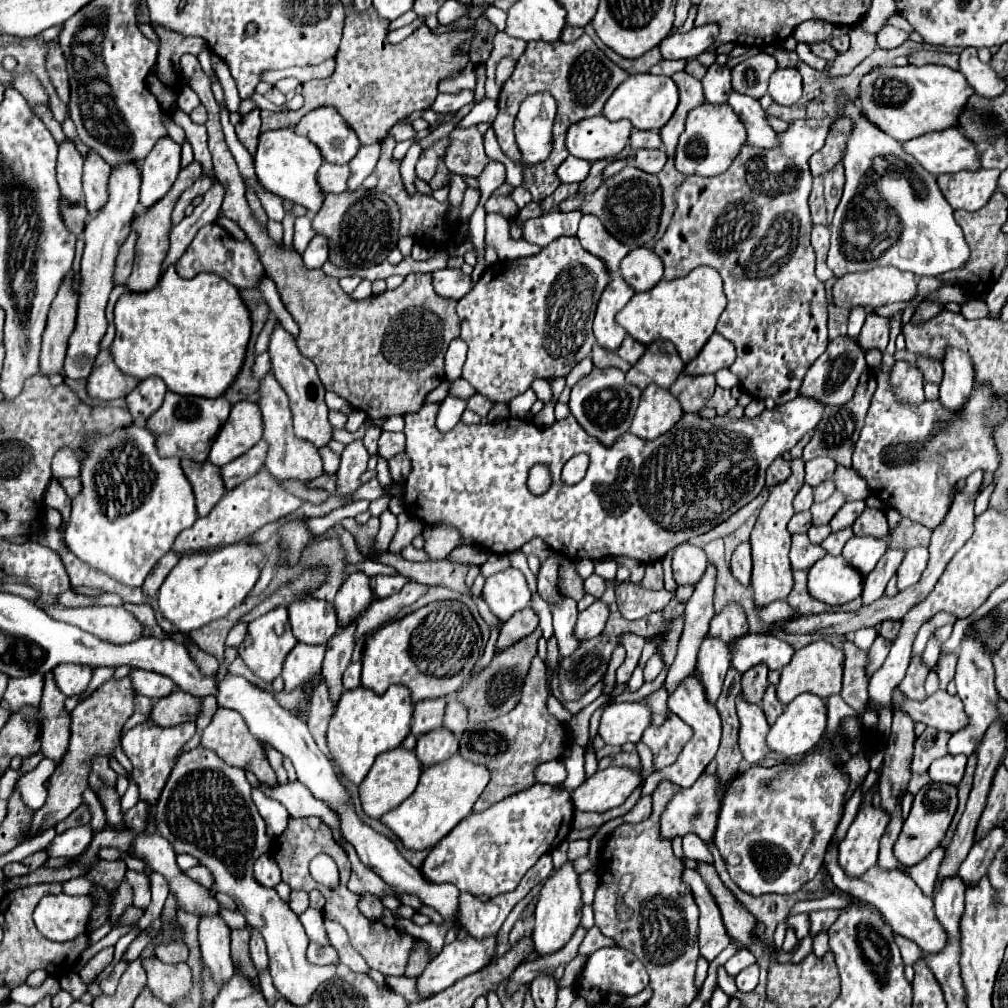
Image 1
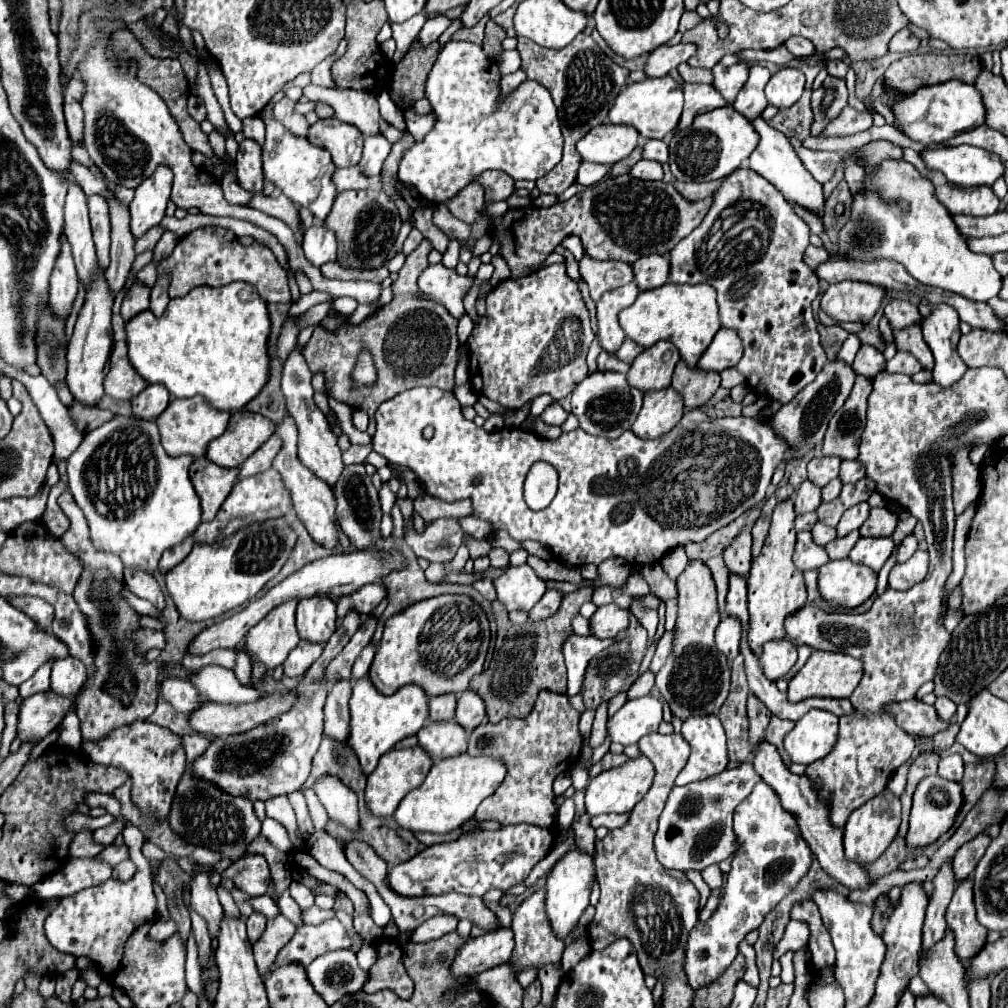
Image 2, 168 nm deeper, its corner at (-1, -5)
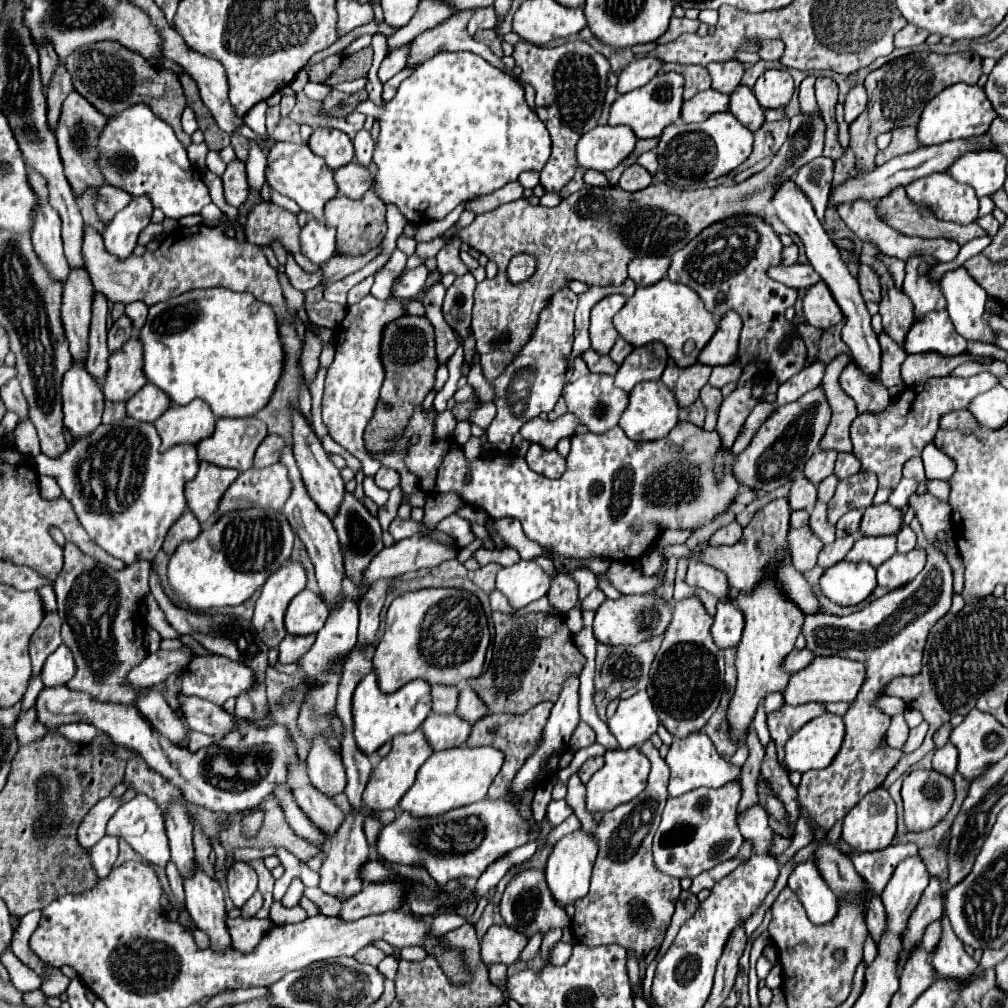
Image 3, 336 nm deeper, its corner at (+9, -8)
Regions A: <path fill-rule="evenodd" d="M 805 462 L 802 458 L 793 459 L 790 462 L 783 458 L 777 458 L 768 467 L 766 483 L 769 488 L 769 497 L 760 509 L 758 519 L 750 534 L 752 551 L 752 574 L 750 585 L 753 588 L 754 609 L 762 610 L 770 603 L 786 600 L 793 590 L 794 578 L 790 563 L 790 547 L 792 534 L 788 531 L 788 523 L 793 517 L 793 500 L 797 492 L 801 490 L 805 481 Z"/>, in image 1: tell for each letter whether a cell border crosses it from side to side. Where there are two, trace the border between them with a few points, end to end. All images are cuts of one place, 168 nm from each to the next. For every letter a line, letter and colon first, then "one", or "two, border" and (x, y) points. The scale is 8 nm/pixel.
A: two, border (790, 462), (790, 474), (788, 477), (769, 488)

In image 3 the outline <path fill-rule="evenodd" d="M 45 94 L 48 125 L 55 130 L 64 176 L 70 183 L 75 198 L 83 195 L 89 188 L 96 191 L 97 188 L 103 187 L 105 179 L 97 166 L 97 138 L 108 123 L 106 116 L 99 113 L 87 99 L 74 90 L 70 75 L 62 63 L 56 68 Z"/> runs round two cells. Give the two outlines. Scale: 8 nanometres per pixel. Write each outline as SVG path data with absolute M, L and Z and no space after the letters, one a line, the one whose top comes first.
M61 63L56 68L46 94L47 121L50 128L56 129L60 120L62 106L68 94L74 90L70 75Z
M72 90L66 100L64 100L60 120L55 129L55 137L59 148L60 161L62 161L64 167L64 176L70 183L70 188L72 188L75 198L83 195L89 188L96 191L97 188L103 187L105 184L101 169L97 166L97 138L107 123L106 116L99 113L76 90Z

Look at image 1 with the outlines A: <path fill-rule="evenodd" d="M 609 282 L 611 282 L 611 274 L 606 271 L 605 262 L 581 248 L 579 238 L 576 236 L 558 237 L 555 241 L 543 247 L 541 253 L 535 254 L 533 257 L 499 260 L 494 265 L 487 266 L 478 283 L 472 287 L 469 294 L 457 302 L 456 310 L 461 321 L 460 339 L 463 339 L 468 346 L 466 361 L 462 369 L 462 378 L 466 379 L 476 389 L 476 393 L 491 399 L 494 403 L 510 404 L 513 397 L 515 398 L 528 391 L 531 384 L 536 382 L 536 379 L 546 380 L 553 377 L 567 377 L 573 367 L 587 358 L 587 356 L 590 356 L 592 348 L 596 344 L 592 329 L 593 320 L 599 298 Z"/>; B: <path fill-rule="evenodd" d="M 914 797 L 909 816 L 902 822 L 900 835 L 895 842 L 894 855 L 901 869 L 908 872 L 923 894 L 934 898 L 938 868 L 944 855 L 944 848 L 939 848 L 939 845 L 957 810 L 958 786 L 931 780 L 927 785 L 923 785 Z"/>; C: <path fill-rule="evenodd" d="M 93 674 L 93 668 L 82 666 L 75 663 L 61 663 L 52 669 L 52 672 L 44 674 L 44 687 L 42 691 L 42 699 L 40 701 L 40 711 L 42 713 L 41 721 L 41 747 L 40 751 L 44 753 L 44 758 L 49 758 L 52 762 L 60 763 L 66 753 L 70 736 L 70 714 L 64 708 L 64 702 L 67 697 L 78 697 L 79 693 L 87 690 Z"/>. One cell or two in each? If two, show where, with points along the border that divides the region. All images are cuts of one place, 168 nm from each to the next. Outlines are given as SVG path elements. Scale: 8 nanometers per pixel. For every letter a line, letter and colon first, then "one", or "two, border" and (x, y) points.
A: one
B: two, border (938, 848), (936, 847), (919, 862), (906, 870)
C: two, border (52, 672), (53, 682), (65, 698)

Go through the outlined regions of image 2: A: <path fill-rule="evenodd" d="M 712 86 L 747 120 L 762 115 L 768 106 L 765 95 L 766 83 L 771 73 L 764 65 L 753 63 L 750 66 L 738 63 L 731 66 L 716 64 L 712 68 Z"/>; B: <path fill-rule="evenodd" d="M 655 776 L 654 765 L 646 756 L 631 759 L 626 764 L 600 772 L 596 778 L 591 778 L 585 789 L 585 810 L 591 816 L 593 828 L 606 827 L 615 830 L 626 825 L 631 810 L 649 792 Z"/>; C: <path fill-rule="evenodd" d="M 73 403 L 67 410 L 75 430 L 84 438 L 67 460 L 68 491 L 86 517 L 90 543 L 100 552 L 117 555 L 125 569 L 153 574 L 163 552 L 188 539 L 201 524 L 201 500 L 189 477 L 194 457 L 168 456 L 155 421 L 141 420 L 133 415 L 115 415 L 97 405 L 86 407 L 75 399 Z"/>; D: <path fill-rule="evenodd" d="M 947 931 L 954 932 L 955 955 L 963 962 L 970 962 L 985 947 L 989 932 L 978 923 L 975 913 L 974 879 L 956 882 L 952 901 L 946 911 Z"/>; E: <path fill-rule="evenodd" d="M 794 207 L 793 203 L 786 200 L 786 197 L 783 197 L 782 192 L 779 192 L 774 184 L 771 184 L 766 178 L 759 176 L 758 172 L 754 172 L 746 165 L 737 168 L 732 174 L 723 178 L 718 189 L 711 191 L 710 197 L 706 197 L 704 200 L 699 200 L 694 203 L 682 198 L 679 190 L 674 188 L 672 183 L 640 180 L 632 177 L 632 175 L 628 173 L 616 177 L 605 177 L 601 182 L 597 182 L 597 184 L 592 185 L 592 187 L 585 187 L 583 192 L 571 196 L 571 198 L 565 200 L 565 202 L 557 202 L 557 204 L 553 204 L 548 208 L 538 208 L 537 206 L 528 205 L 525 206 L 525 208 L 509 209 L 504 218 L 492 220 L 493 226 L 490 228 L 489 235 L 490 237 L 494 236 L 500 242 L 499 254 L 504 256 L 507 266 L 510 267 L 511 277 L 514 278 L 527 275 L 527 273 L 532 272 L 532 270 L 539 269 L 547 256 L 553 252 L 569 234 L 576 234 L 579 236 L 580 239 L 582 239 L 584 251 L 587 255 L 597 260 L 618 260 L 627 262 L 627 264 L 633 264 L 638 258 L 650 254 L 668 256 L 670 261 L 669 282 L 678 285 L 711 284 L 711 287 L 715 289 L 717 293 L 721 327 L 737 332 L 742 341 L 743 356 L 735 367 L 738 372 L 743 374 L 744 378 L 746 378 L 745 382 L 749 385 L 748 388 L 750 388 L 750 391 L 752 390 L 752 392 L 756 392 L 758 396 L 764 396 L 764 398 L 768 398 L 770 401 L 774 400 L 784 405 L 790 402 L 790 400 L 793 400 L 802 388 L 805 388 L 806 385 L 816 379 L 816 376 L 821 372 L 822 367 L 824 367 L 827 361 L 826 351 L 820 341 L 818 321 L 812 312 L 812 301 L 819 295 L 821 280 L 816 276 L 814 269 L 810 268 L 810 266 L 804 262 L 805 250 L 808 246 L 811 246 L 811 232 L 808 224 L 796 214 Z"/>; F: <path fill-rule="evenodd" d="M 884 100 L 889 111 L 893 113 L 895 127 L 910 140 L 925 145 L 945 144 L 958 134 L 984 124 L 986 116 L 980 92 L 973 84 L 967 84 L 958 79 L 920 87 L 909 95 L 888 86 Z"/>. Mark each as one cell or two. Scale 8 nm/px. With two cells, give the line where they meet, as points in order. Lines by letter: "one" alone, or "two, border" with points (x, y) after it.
A: two, border (749, 66), (745, 82), (732, 100), (732, 104)
B: two, border (630, 811), (596, 814), (591, 817)
C: two, border (115, 415), (99, 425), (84, 435)
D: one
E: two, border (710, 197), (708, 209), (700, 223), (668, 255)
F: one

